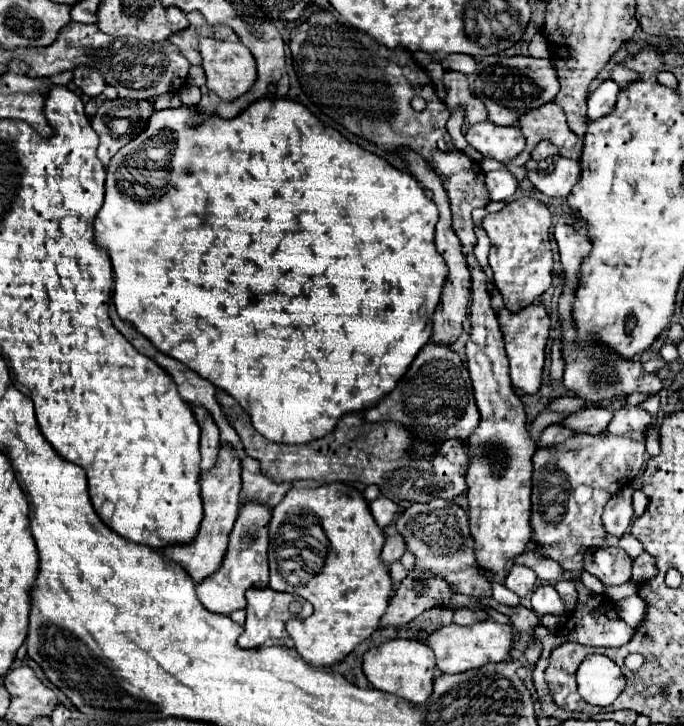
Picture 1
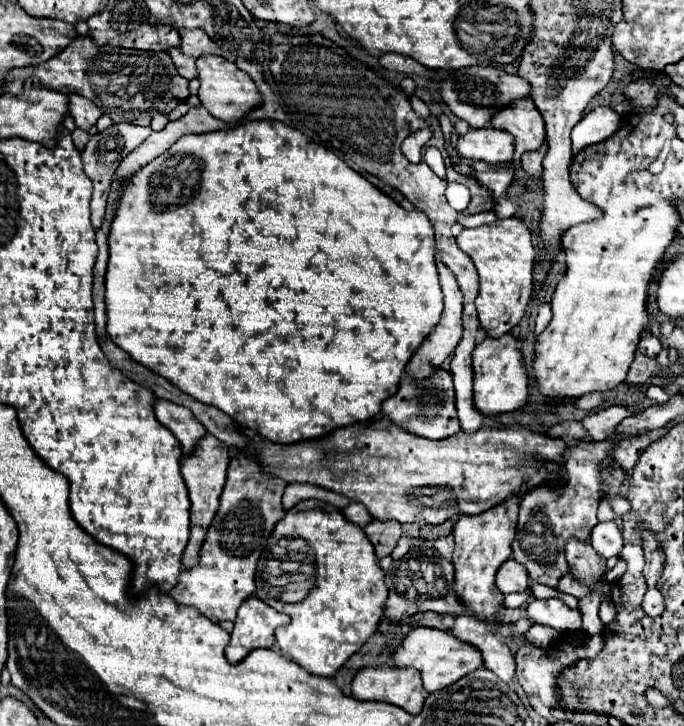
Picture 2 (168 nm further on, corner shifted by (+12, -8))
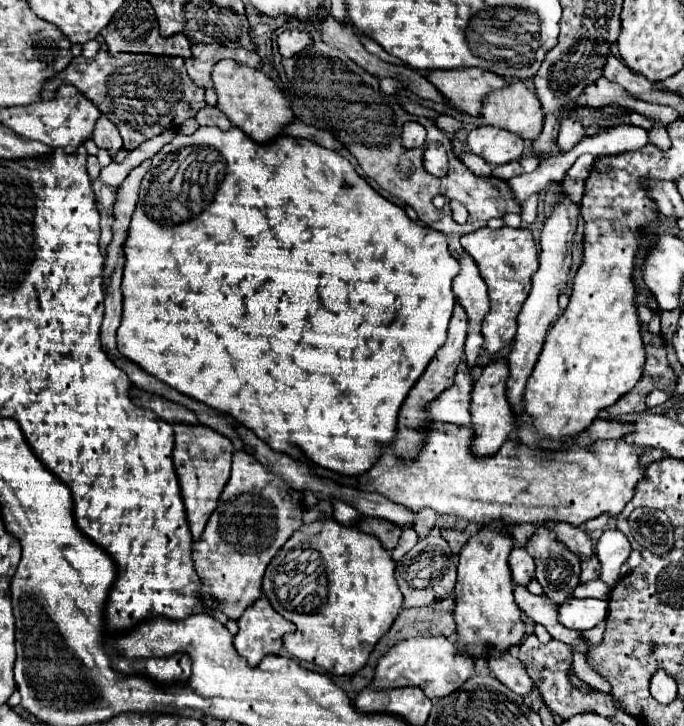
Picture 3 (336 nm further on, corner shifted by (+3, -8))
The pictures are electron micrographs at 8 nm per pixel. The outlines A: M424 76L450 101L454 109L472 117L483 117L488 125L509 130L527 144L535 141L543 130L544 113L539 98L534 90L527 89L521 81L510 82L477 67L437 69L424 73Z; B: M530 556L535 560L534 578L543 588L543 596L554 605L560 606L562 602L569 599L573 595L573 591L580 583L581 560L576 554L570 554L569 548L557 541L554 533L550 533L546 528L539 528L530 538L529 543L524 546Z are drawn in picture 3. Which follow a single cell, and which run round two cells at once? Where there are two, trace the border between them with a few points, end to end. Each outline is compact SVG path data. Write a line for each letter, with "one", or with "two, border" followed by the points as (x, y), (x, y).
A: two, border (509, 81), (503, 88), (489, 92), (481, 100), (480, 115)
B: one

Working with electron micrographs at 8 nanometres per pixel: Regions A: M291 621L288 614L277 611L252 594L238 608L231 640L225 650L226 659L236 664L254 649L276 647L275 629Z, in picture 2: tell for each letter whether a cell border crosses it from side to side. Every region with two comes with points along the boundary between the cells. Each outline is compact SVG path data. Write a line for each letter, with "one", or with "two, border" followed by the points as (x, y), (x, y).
A: one

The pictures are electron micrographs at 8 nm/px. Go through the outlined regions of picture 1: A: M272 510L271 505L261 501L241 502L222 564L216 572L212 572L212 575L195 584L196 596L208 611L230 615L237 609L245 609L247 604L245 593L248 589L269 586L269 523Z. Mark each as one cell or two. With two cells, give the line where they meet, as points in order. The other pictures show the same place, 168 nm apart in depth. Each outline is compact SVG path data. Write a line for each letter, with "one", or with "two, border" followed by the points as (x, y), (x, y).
A: one

